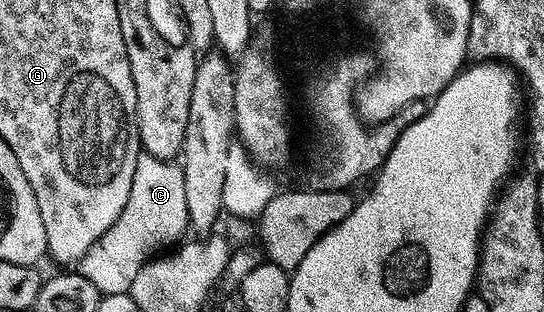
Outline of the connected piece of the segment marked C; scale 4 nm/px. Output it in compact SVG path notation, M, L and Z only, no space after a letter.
M139 155L132 174L132 190L128 194L128 210L122 212L114 225L91 246L88 254L77 261L77 271L95 284L103 296L129 292L142 267L183 239L181 236L188 232L189 222L181 167L155 156Z

